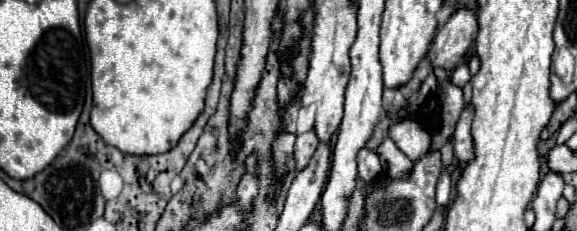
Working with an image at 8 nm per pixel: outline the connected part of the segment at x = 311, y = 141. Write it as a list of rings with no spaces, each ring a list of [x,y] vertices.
[[[310,129],[308,133],[298,135],[296,139],[296,151],[294,151],[294,161],[296,161],[296,169],[304,169],[310,161],[310,157],[314,155],[314,149],[318,145],[318,137],[314,137],[314,129]]]

